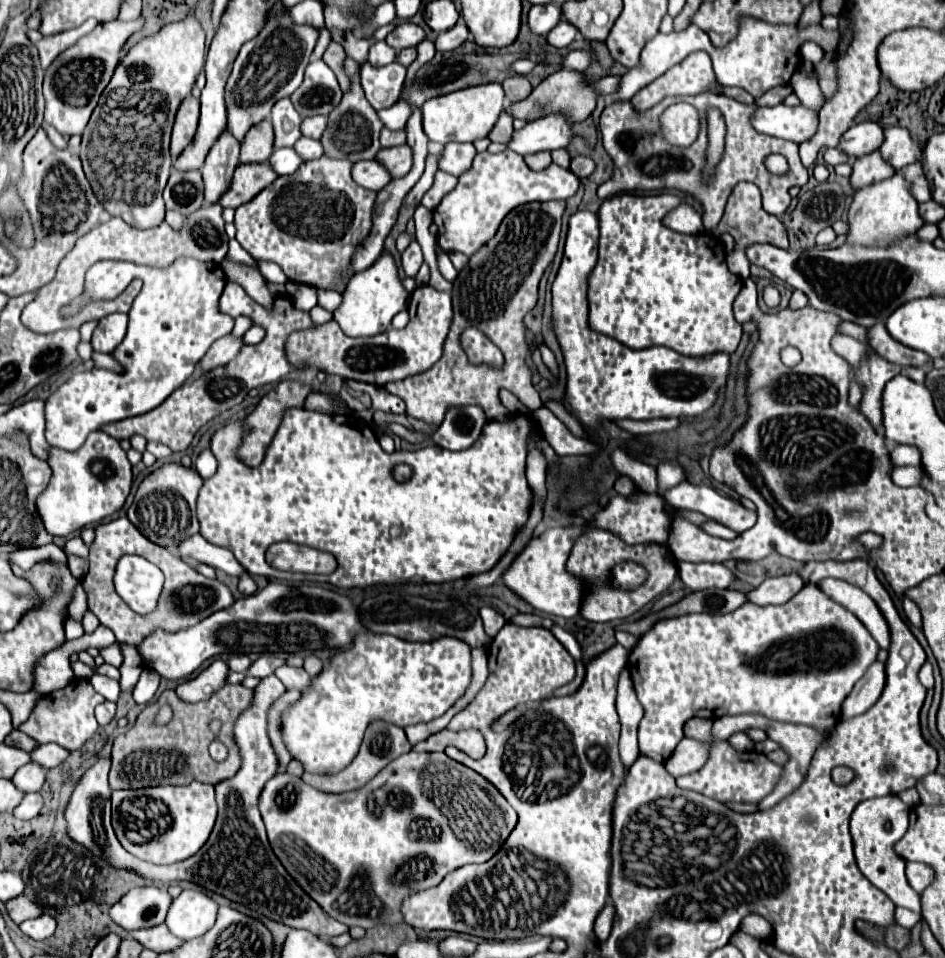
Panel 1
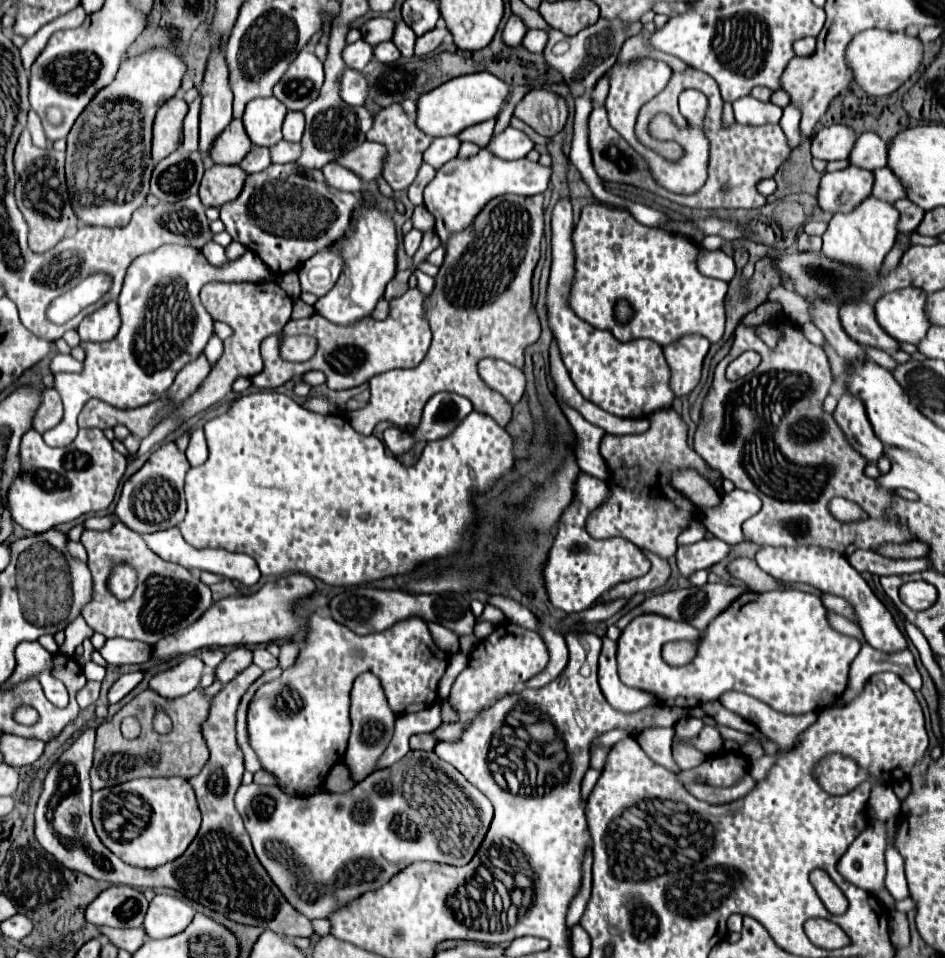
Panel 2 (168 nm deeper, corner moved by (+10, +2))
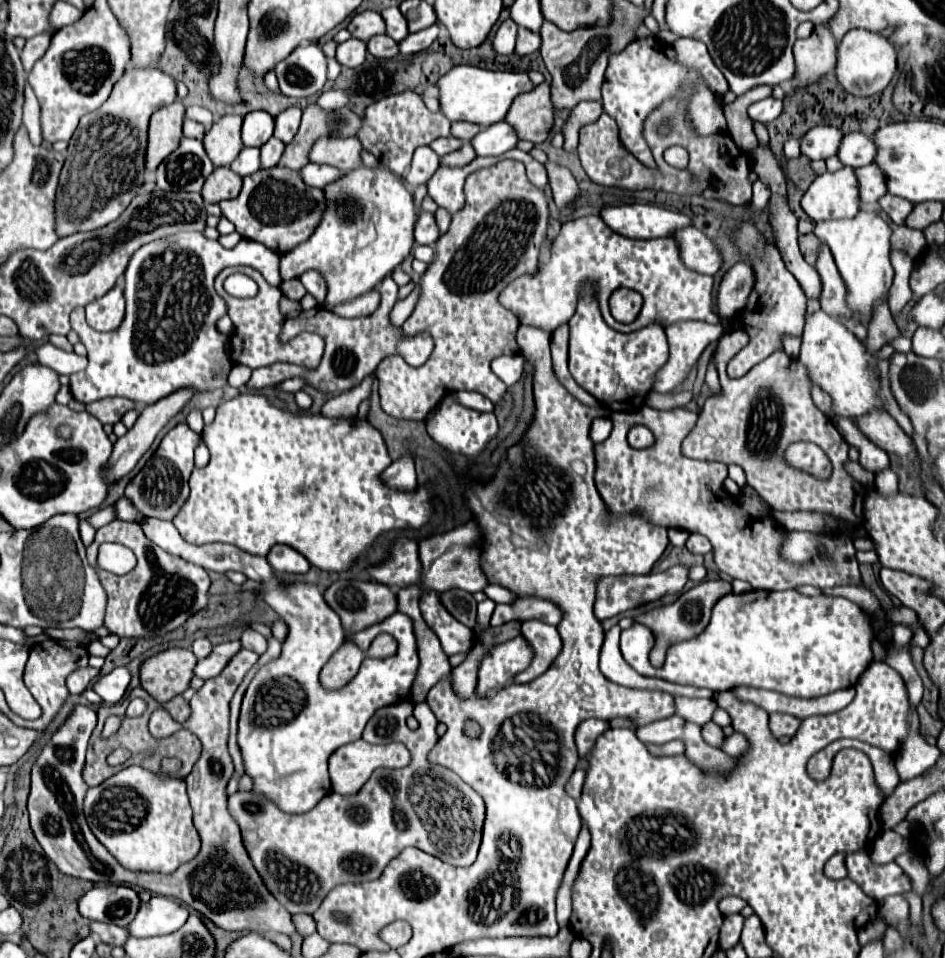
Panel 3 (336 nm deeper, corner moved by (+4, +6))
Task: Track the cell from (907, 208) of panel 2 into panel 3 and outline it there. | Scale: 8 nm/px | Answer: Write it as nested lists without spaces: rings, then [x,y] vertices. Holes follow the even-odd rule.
[[[893,194],[883,196],[883,198],[879,200],[879,206],[881,206],[881,210],[883,210],[895,224],[899,224],[899,226],[905,224],[905,220],[907,220],[907,216],[911,214],[911,208],[913,208],[913,204],[911,204],[909,200],[903,200],[903,198],[893,196]]]

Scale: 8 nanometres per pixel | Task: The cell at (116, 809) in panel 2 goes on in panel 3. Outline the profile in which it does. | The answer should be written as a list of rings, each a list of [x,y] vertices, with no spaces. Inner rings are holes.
[[[141,766],[123,768],[115,776],[107,778],[103,784],[87,790],[83,812],[97,840],[129,870],[171,874],[181,864],[193,860],[201,846],[199,832],[193,824],[193,810],[187,798],[187,784],[183,778],[173,778],[169,774],[155,774]]]

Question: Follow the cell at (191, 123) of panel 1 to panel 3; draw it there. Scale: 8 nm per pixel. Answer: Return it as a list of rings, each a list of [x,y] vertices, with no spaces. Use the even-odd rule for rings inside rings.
[[[179,100],[159,108],[151,116],[147,170],[155,170],[175,148],[179,148],[179,142],[183,138],[181,132],[183,118],[185,118],[185,106]]]

